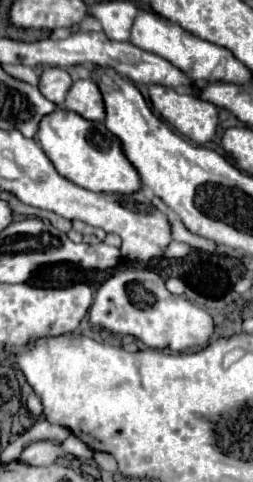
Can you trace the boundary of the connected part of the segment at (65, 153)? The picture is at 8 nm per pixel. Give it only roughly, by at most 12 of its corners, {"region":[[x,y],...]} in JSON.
{"region":[[72,110],[36,140],[54,168],[92,192],[138,192],[120,140]]}

